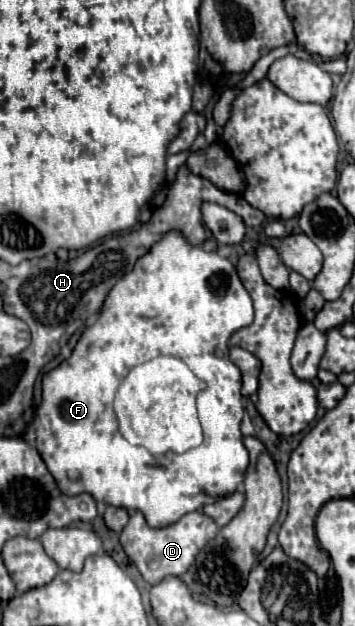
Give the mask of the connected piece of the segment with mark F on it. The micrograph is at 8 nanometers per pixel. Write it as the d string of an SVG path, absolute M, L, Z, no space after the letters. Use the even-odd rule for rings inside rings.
M173 229L165 233L163 239L153 243L153 247L141 259L137 259L133 271L113 285L101 307L99 319L93 327L83 331L73 355L43 377L43 401L36 409L33 423L23 435L25 441L37 447L39 455L49 467L49 473L57 479L61 493L69 497L89 493L95 497L95 501L143 511L151 527L167 527L177 523L185 513L197 511L219 497L231 495L243 481L249 465L249 455L243 447L243 435L239 431L243 419L241 371L229 359L227 345L235 331L253 323L253 303L237 275L235 265L227 257L221 257L217 249L205 247L209 245L193 245L181 231ZM157 355L173 355L183 359L185 365L209 387L197 399L205 441L183 455L169 453L165 457L165 465L163 459L153 459L149 463L149 453L145 449L129 445L129 441L117 429L117 419L111 407L113 395L119 387L117 381L123 379L131 367Z

